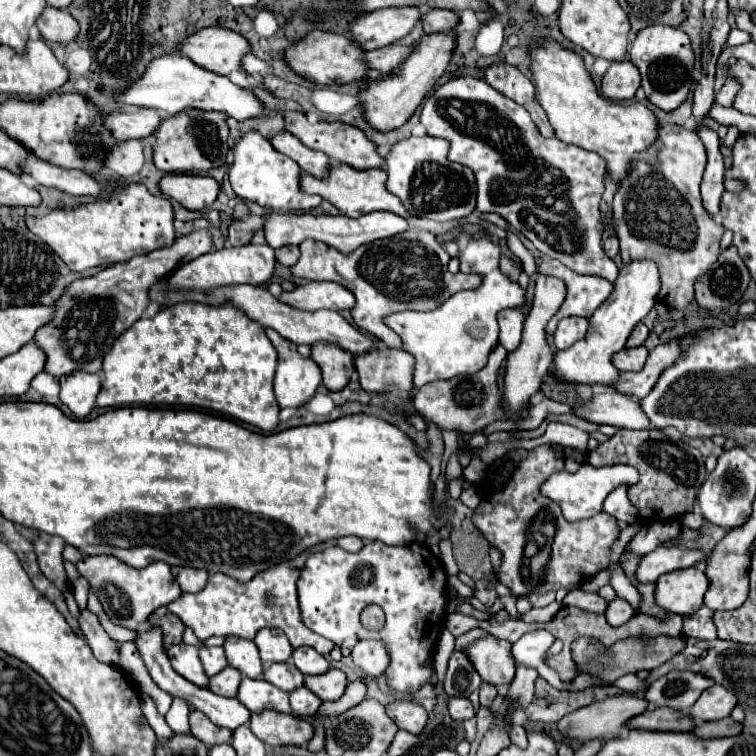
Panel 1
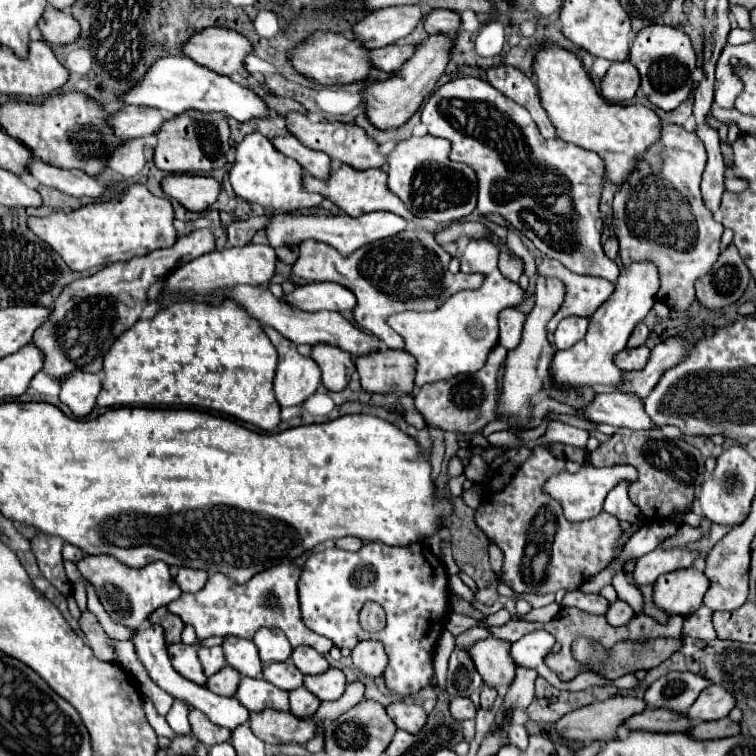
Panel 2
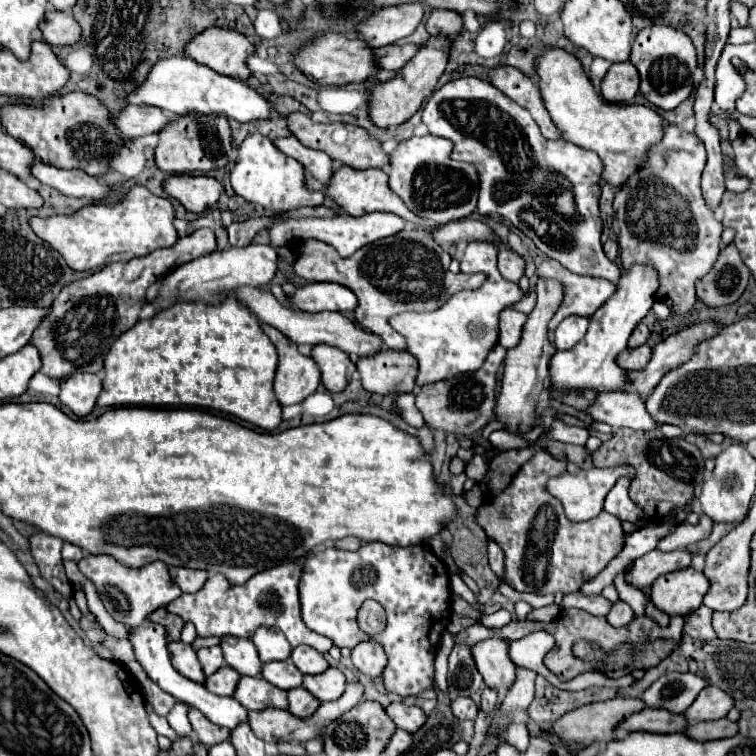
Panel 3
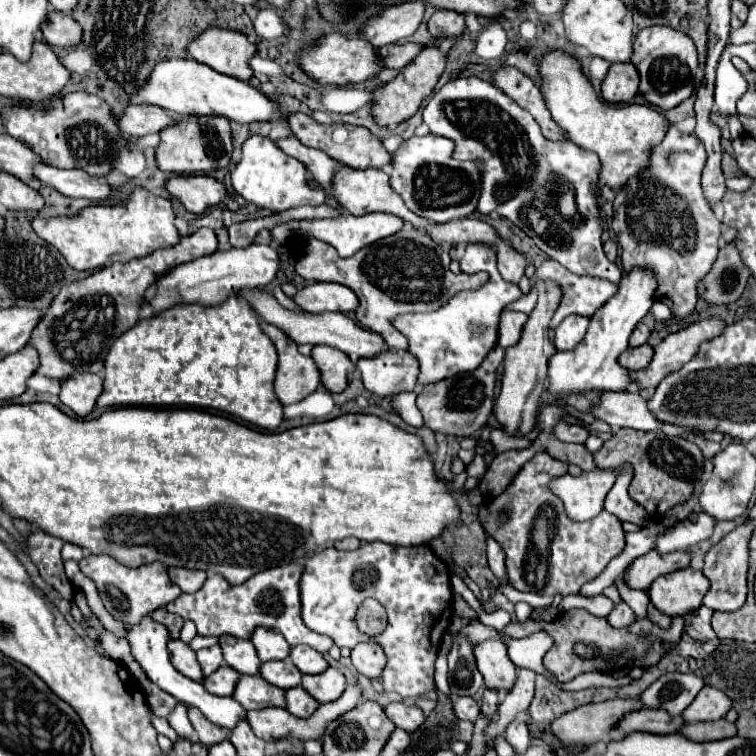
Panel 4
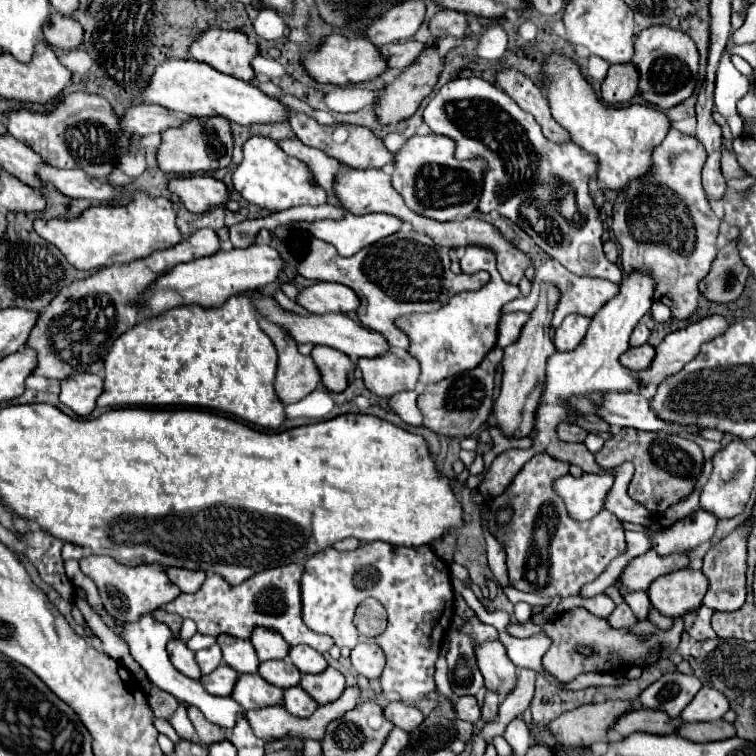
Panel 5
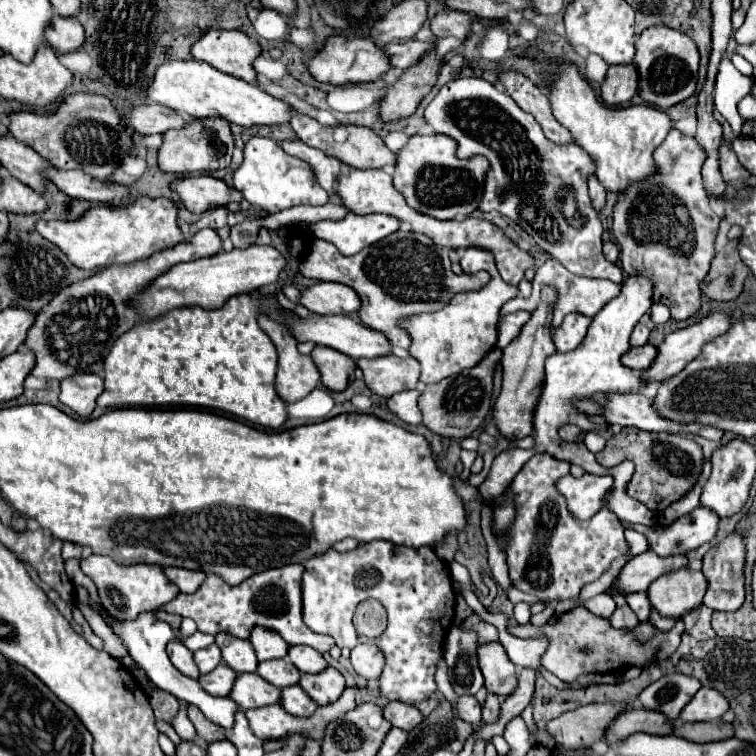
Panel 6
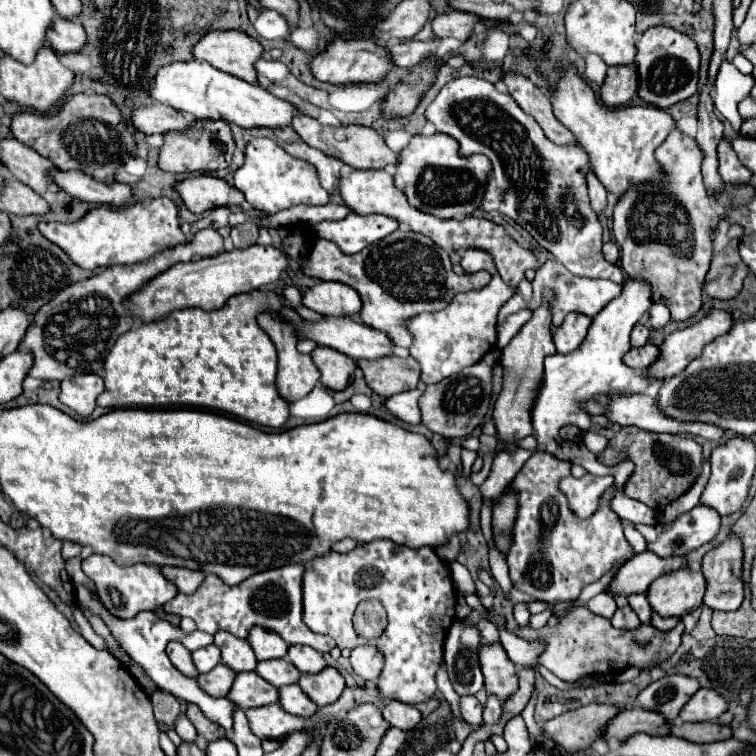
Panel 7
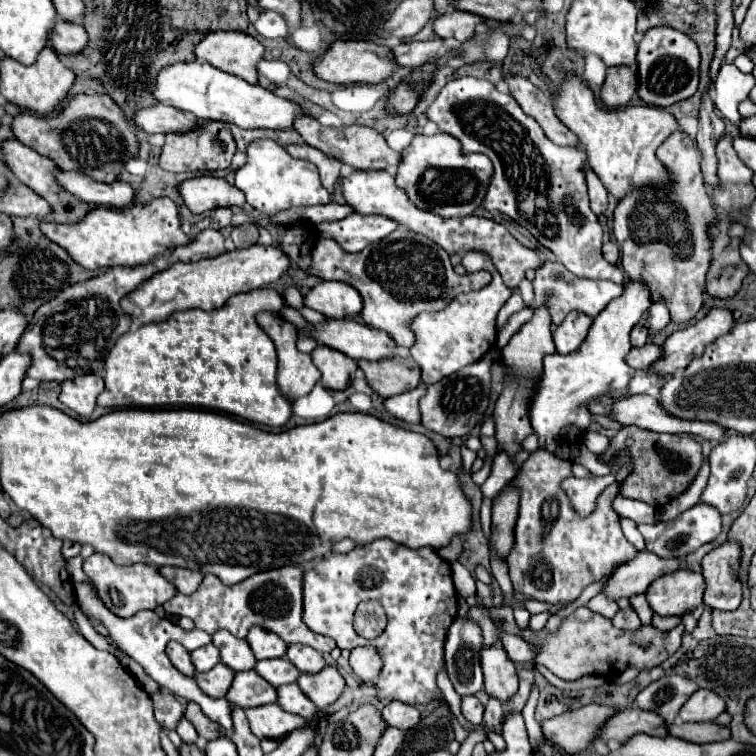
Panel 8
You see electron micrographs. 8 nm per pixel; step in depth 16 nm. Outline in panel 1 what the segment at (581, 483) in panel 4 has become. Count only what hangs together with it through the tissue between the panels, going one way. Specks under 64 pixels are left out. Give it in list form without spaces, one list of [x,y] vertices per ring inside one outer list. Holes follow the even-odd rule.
[[[580,464],[580,468],[576,472],[560,470],[560,472],[550,474],[546,478],[546,482],[540,486],[540,492],[542,492],[542,496],[550,498],[552,502],[556,502],[562,508],[562,514],[566,520],[582,520],[582,518],[592,518],[598,512],[602,512],[602,504],[612,490],[616,490],[618,486],[630,488],[634,484],[638,484],[638,472],[632,466],[612,464],[612,466],[594,468],[590,464]]]

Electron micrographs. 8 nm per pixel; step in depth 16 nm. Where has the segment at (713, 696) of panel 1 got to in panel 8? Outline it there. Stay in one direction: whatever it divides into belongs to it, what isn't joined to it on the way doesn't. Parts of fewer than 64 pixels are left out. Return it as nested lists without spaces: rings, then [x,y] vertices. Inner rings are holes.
[[[700,688],[682,706],[678,720],[680,722],[712,722],[724,710],[726,710],[726,704],[724,704],[724,700],[720,700],[720,696],[716,692],[708,692],[708,690]]]

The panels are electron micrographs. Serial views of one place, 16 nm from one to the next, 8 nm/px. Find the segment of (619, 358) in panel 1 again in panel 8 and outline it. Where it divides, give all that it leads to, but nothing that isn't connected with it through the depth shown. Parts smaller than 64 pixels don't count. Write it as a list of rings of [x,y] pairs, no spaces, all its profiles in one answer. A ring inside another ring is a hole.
[[[648,342],[648,344],[640,346],[640,348],[632,348],[632,350],[628,352],[626,360],[628,360],[628,364],[630,364],[632,368],[646,370],[646,368],[650,368],[650,366],[660,358],[660,356],[662,356],[660,346],[656,346],[656,344],[652,344],[652,342]]]

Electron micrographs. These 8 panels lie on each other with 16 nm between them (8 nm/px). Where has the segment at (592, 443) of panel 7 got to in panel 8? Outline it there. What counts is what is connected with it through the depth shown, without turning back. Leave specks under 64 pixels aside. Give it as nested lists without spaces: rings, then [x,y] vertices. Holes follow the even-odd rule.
[[[591,431],[585,433],[583,443],[592,453],[600,455],[607,450],[610,439],[599,432]]]

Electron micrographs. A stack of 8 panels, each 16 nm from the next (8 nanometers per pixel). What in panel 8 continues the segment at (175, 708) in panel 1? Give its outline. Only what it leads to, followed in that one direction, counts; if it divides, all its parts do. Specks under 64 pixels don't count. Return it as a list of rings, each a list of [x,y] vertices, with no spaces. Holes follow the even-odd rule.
[[[184,716],[180,718],[180,724],[178,724],[176,732],[178,732],[178,736],[180,736],[184,742],[188,742],[188,744],[194,744],[194,742],[198,740],[198,734],[196,734],[194,726],[192,726]]]

